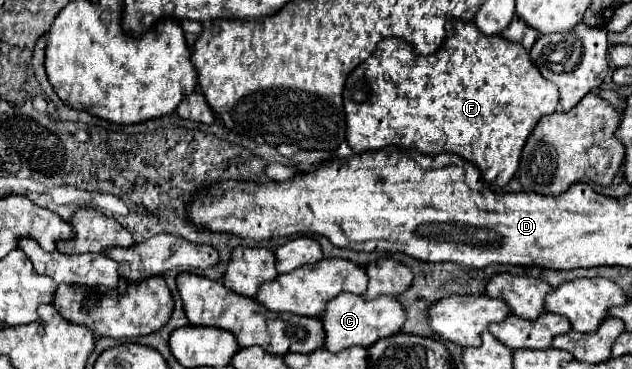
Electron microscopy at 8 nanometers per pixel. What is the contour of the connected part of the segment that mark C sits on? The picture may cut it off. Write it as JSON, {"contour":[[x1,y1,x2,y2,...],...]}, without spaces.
{"contour":[[343,292,327,304,327,310,321,316,321,320,325,328,325,348,329,352,341,352,351,346,369,348,383,338,399,334,405,322,405,308,395,296,381,296,375,300,365,300,363,296]]}

